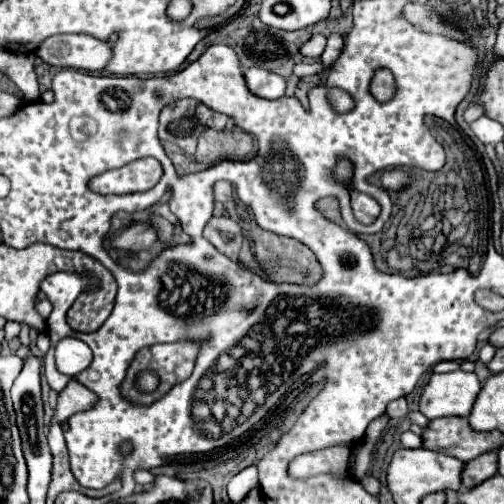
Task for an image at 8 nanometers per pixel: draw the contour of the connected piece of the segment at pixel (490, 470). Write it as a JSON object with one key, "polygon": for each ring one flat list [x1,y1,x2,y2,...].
{"polygon":[[483,453,479,457,475,457,475,461,467,461,463,467,463,487,471,489,479,483,483,483,485,479,493,477,497,473,497,453]]}

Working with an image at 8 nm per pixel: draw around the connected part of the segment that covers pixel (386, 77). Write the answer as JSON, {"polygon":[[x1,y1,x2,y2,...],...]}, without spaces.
{"polygon":[[377,69,373,79,371,79,370,92,379,102,391,101,395,97,395,79,391,75,391,71,387,69]]}

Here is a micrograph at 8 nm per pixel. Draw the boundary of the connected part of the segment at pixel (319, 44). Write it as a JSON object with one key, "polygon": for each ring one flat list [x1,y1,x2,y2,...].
{"polygon":[[313,35,303,47,301,47,301,53,307,55,307,57,313,57,313,59,319,59,323,49,326,46,326,37,323,35]]}

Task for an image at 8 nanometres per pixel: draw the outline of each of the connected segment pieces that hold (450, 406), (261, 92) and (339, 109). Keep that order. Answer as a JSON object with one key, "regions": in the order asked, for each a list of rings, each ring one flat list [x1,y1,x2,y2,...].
{"regions":[[[461,369,453,373,433,373,429,383,423,387,419,399,419,411,427,419,435,417,467,417,475,403,481,383,475,373]],[[253,67,245,71,245,81,249,91,263,99,279,99,285,95,285,79,277,73]],[[327,87,327,101,335,109,335,113,349,113,355,105,355,99,339,87]]]}

